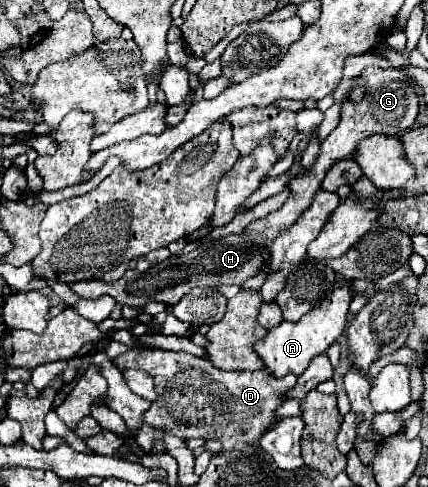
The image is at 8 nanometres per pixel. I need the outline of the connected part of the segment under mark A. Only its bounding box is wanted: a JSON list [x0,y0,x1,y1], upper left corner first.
[253,284,353,378]

